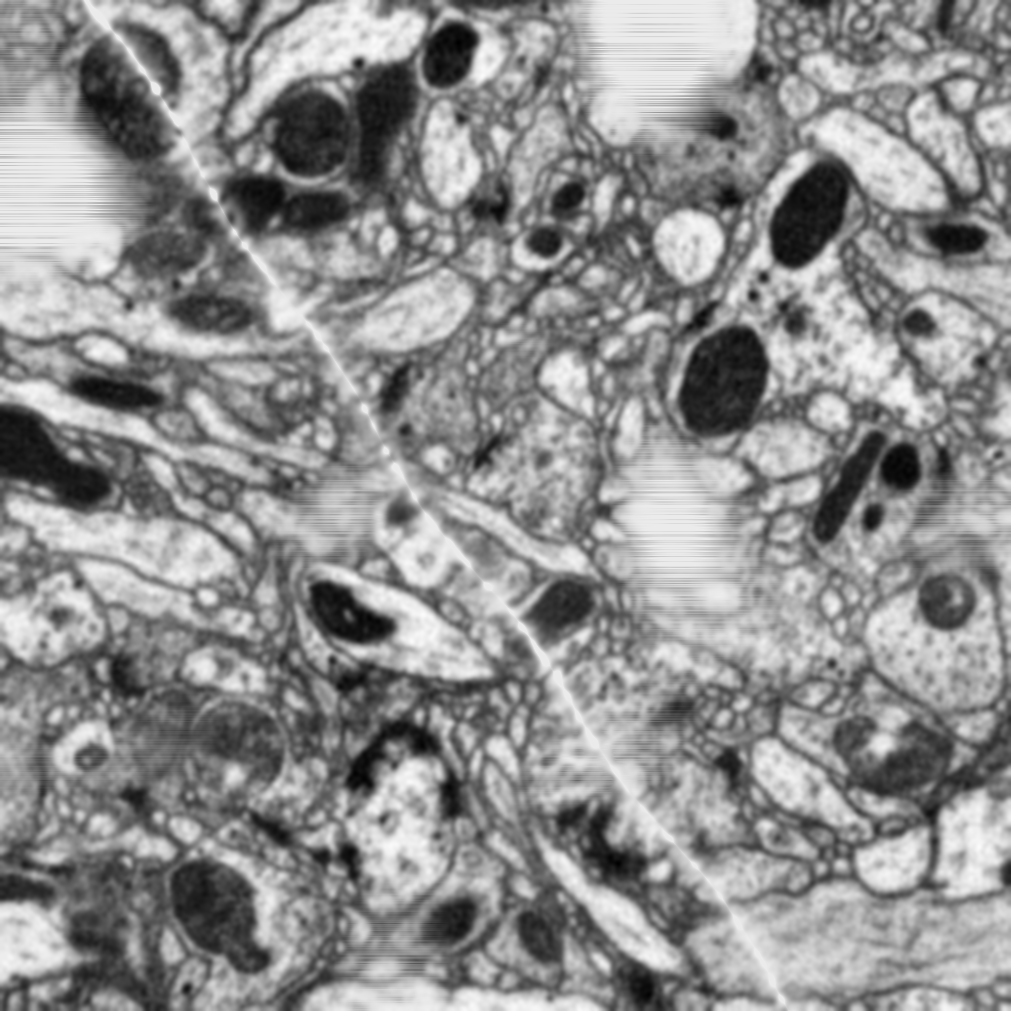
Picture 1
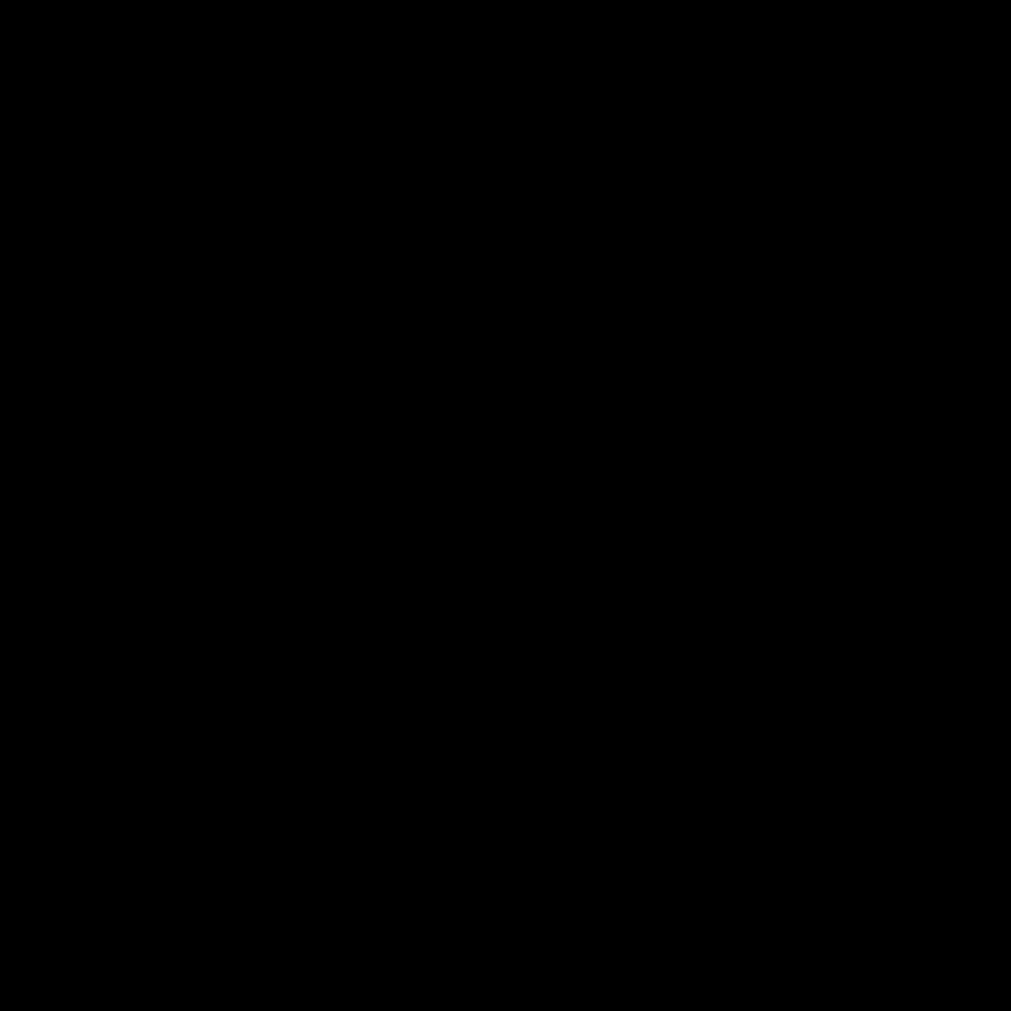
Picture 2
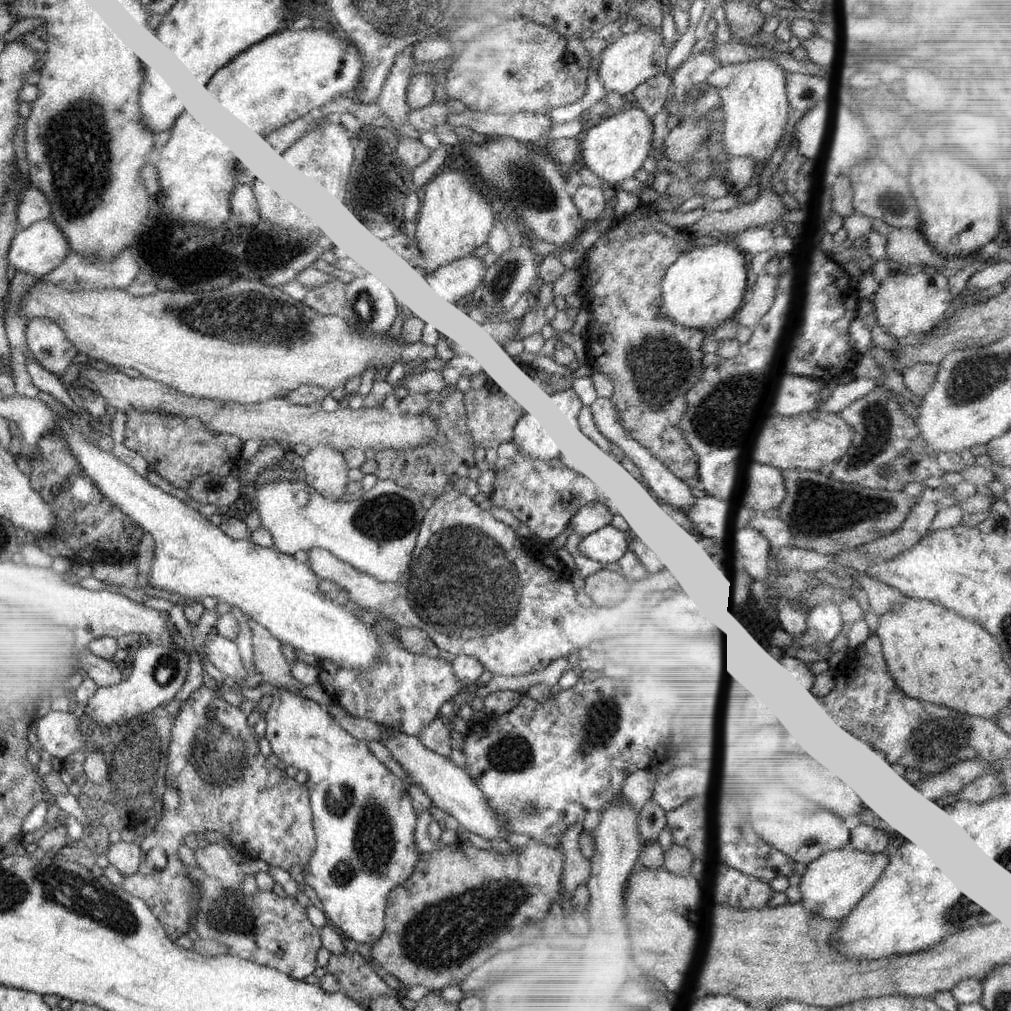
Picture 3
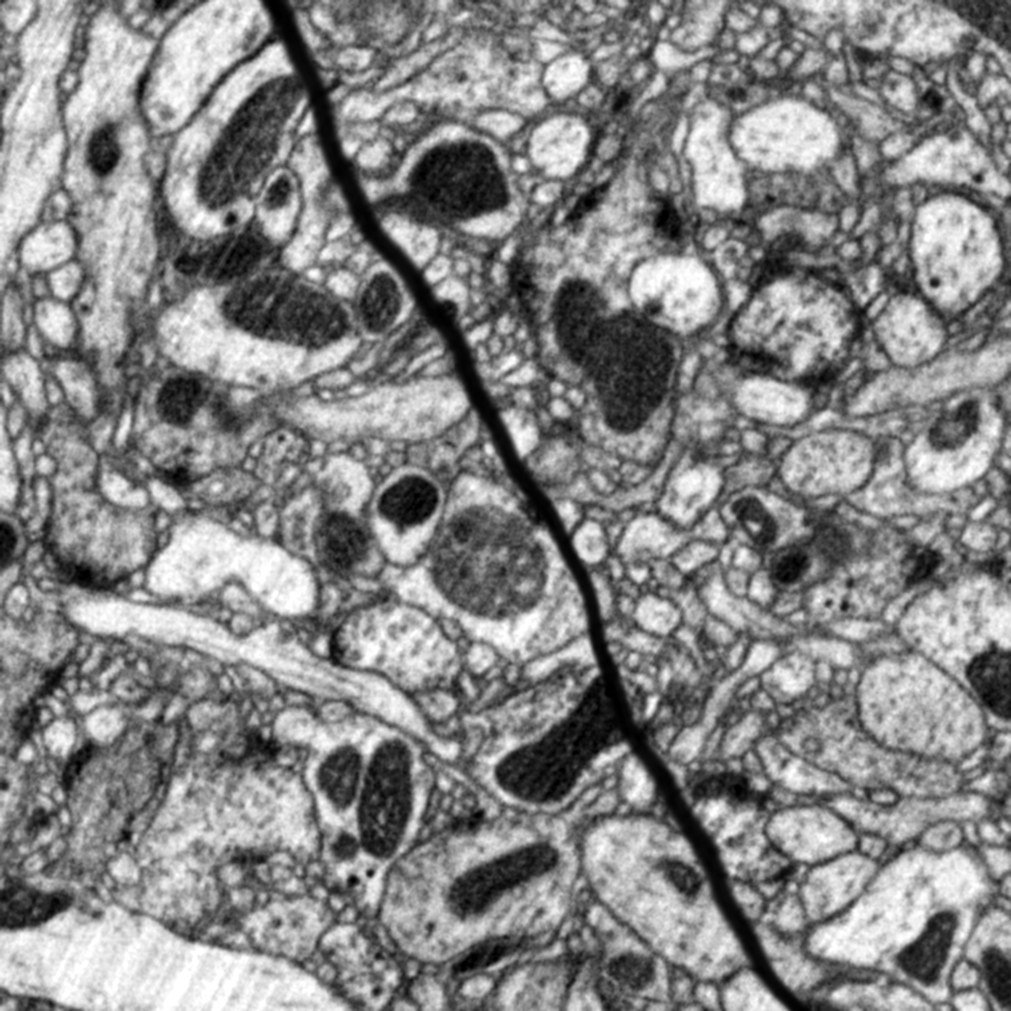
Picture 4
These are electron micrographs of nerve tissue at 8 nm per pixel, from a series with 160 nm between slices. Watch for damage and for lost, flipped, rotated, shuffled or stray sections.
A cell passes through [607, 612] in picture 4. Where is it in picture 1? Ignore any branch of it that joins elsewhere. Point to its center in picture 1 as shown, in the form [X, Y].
[617, 562]

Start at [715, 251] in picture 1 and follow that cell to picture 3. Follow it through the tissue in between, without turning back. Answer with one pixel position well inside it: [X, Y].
[702, 288]

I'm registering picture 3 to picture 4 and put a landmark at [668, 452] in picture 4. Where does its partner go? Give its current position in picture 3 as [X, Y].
[700, 447]

